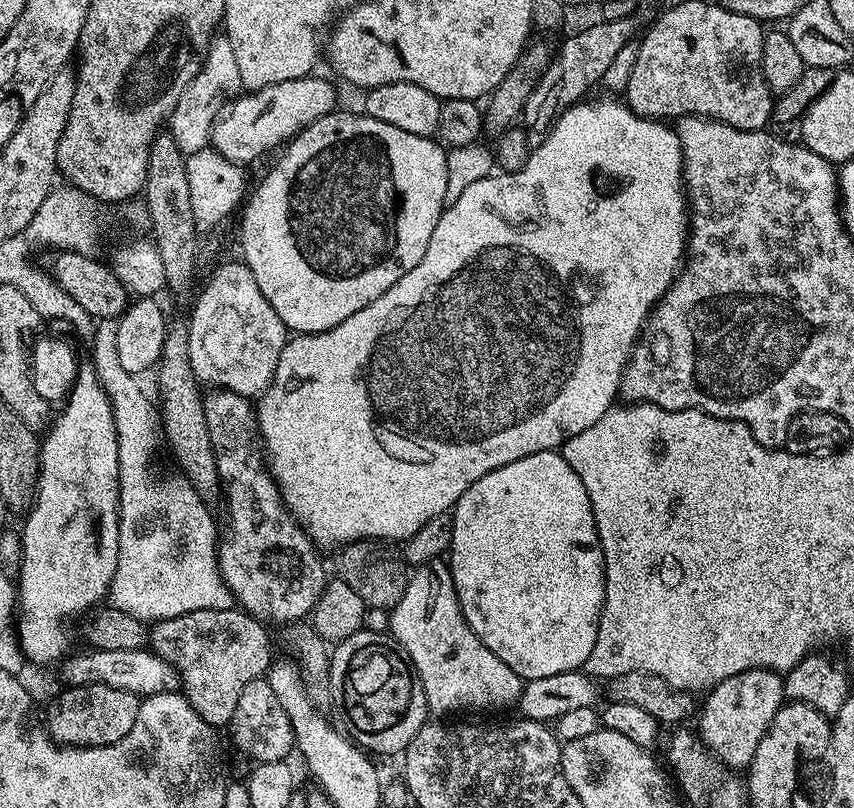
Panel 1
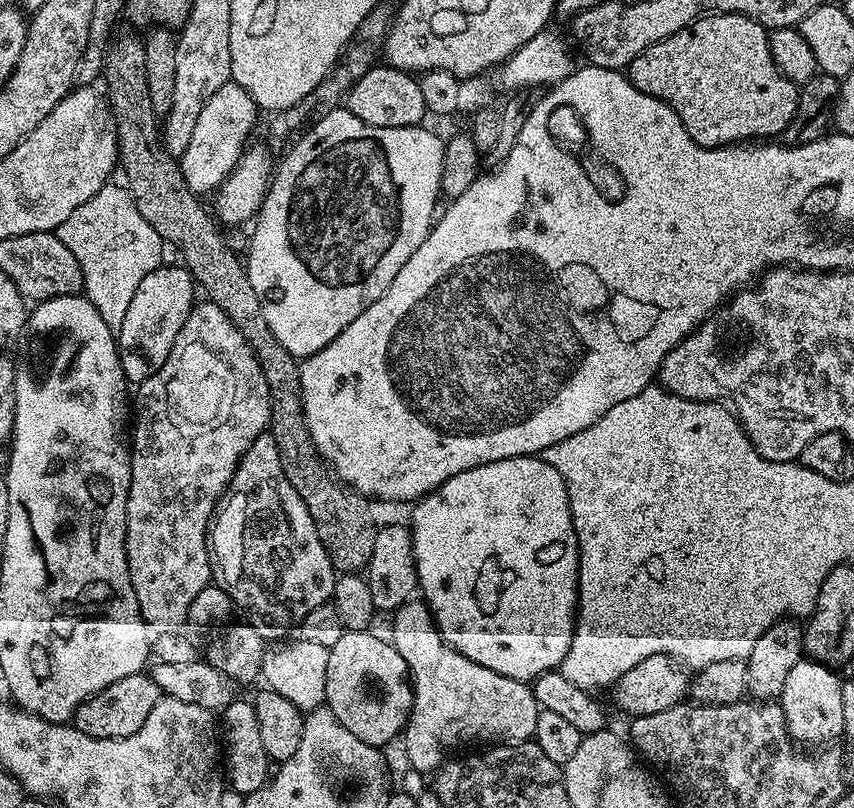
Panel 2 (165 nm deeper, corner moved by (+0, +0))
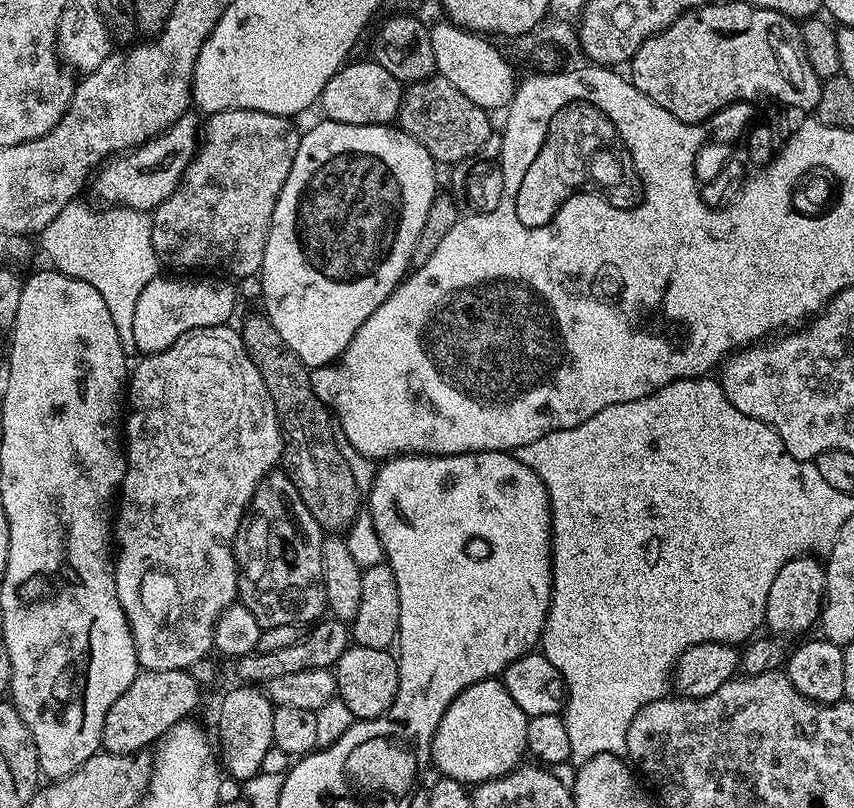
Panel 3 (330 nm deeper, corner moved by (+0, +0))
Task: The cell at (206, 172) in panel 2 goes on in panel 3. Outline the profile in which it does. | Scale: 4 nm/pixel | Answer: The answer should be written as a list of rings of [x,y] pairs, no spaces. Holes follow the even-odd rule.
[[[185,114],[174,122],[162,134],[158,134],[137,148],[108,157],[96,169],[91,181],[90,192],[93,192],[104,206],[120,205],[136,211],[151,213],[179,186],[184,172],[196,156],[196,149],[202,140],[202,120],[199,115]]]

